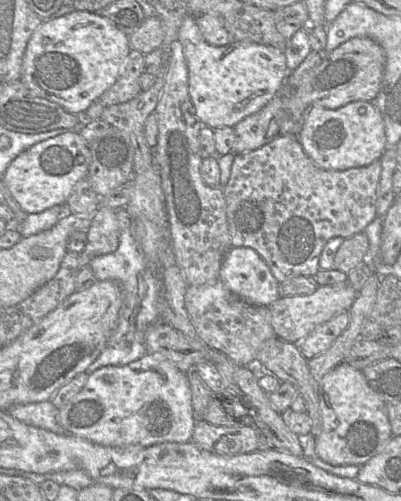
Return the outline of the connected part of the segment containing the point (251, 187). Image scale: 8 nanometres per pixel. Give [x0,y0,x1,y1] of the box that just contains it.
[223,135,381,284]

